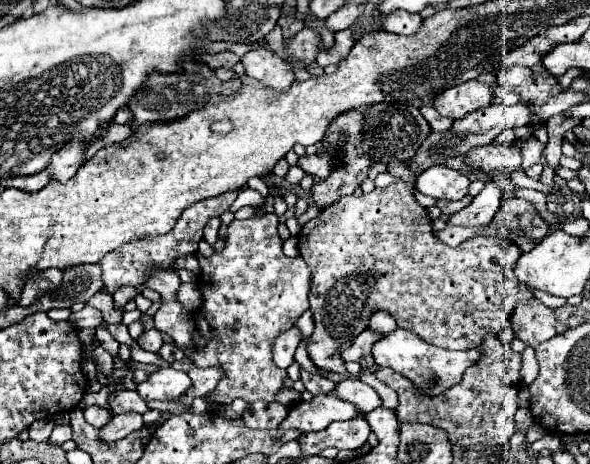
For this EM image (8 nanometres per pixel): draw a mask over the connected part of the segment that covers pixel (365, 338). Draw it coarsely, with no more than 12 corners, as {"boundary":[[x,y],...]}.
{"boundary":[[362,331],[352,347],[342,351],[342,361],[372,367],[372,345],[382,335]]}

